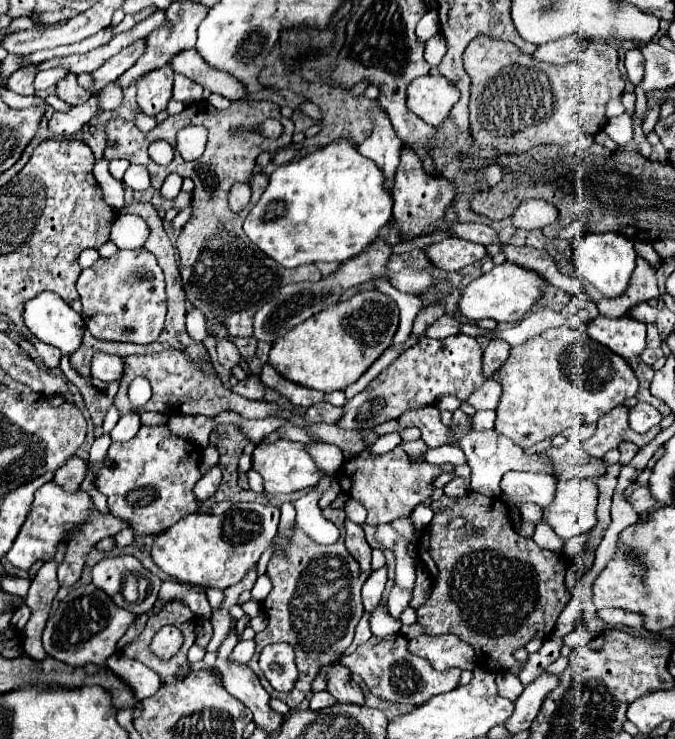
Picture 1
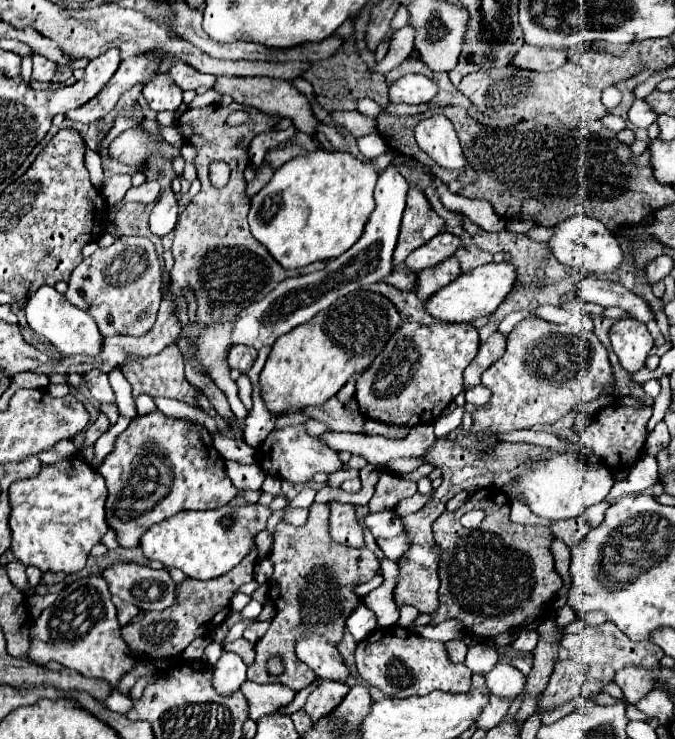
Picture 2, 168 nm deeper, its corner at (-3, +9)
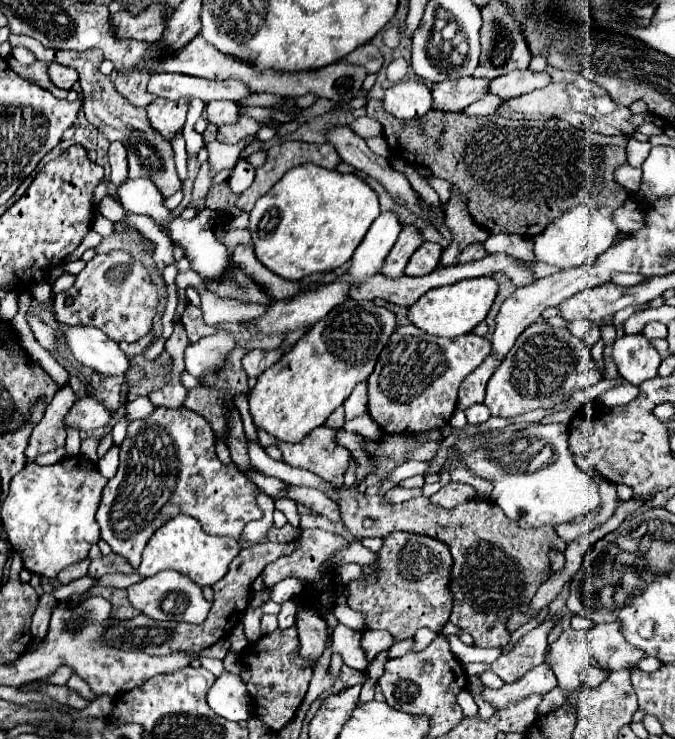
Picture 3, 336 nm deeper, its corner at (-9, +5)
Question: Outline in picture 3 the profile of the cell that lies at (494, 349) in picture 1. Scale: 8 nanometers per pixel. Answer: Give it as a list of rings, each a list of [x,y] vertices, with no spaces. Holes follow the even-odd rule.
[[[487,356],[483,360],[483,364],[479,368],[475,368],[463,380],[463,384],[459,388],[459,400],[457,400],[459,408],[465,410],[465,408],[469,408],[475,402],[483,402],[483,398],[485,398],[485,386],[489,382],[489,378],[493,376],[493,372],[495,372],[495,368],[497,368],[499,362],[501,360],[497,356]]]

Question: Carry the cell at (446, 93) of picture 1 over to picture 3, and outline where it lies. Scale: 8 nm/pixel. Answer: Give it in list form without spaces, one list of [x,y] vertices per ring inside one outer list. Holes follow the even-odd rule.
[[[401,80],[385,90],[383,106],[399,120],[419,118],[433,110],[431,88],[421,80]]]

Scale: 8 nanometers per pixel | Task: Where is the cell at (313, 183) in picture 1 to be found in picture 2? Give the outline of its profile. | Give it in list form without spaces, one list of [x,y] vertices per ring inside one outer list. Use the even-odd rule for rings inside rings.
[[[315,150],[307,156],[297,156],[289,162],[285,162],[271,178],[271,182],[259,190],[251,198],[249,208],[249,228],[257,242],[261,242],[269,254],[285,268],[301,268],[307,264],[313,264],[317,260],[333,260],[341,256],[349,246],[353,246],[363,226],[367,224],[367,218],[373,212],[373,190],[377,182],[377,170],[387,168],[393,162],[393,154],[385,152],[377,160],[371,162],[359,162],[347,152],[327,152],[327,150]]]

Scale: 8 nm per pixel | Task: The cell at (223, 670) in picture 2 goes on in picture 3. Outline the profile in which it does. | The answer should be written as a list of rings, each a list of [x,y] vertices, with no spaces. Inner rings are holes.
[[[223,672],[207,694],[209,706],[223,718],[245,722],[251,718],[251,696],[247,696],[247,684],[241,676]]]

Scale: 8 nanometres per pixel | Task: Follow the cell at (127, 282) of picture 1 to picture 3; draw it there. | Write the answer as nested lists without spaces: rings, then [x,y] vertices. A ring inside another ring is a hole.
[[[125,250],[97,254],[77,274],[75,284],[67,292],[53,296],[53,310],[59,322],[101,328],[115,342],[137,342],[145,336],[153,326],[157,304],[157,284],[151,280],[147,268]]]

